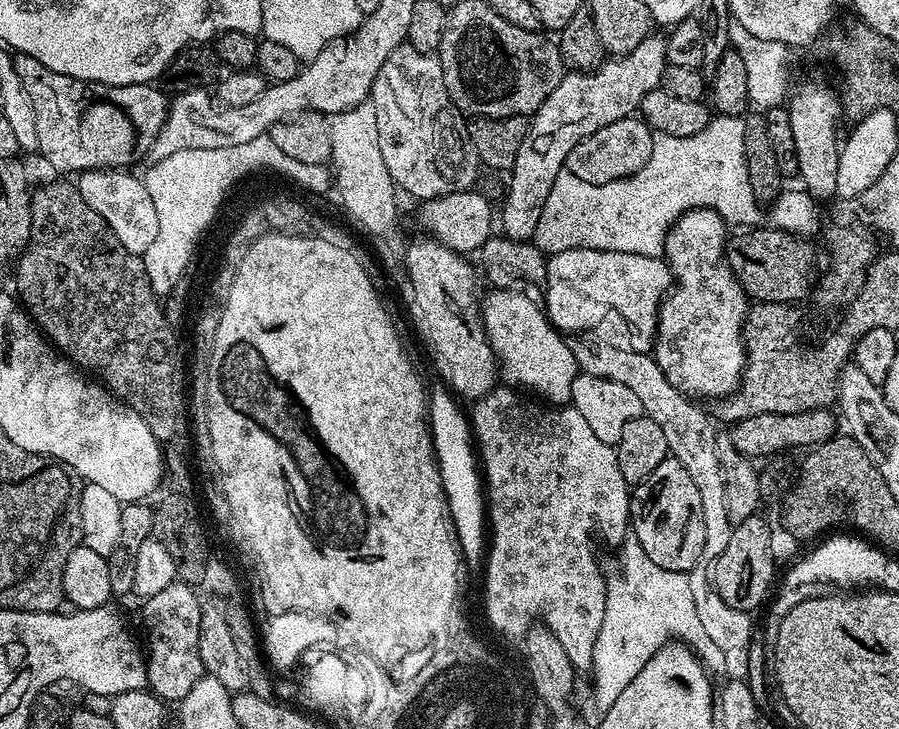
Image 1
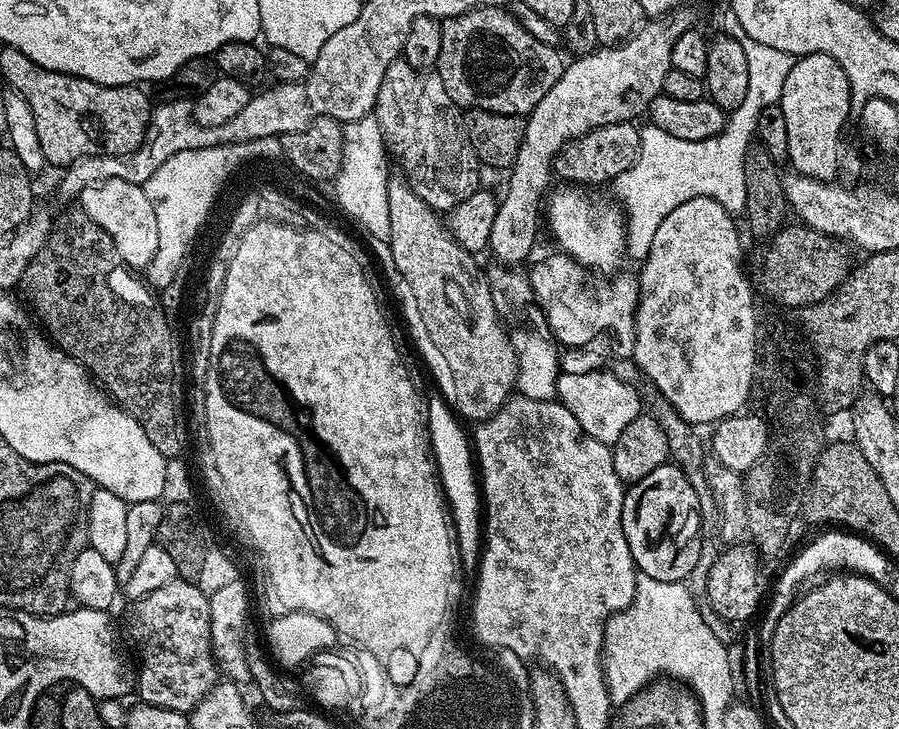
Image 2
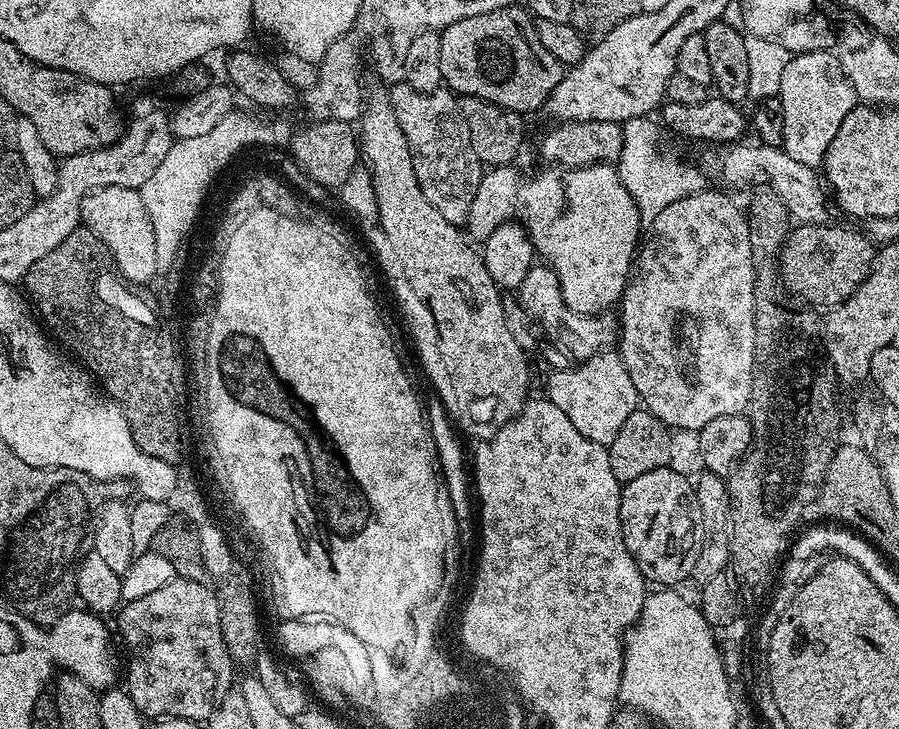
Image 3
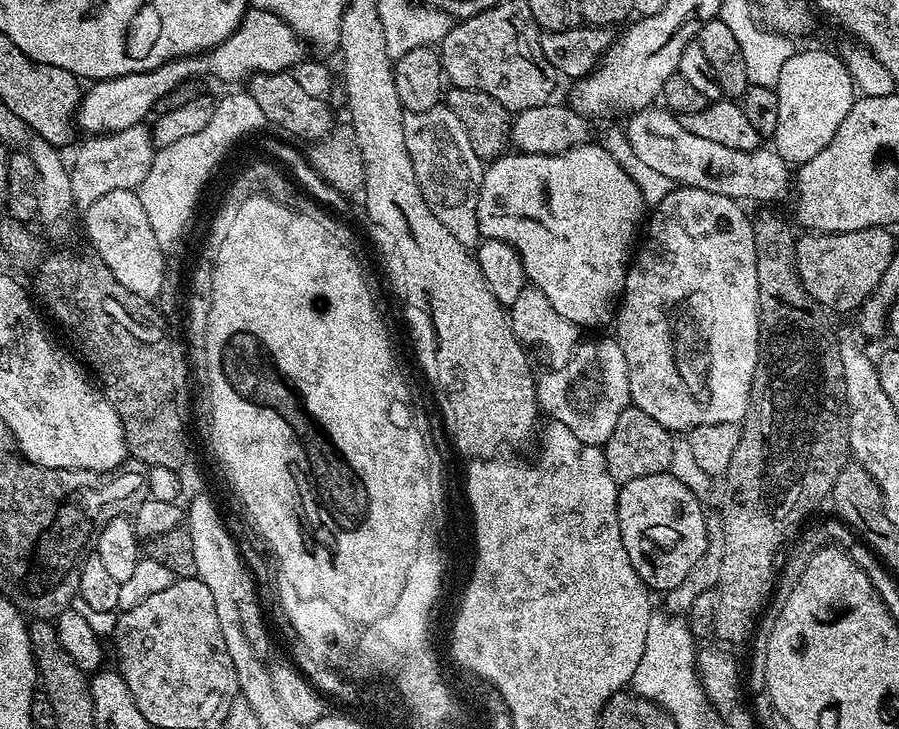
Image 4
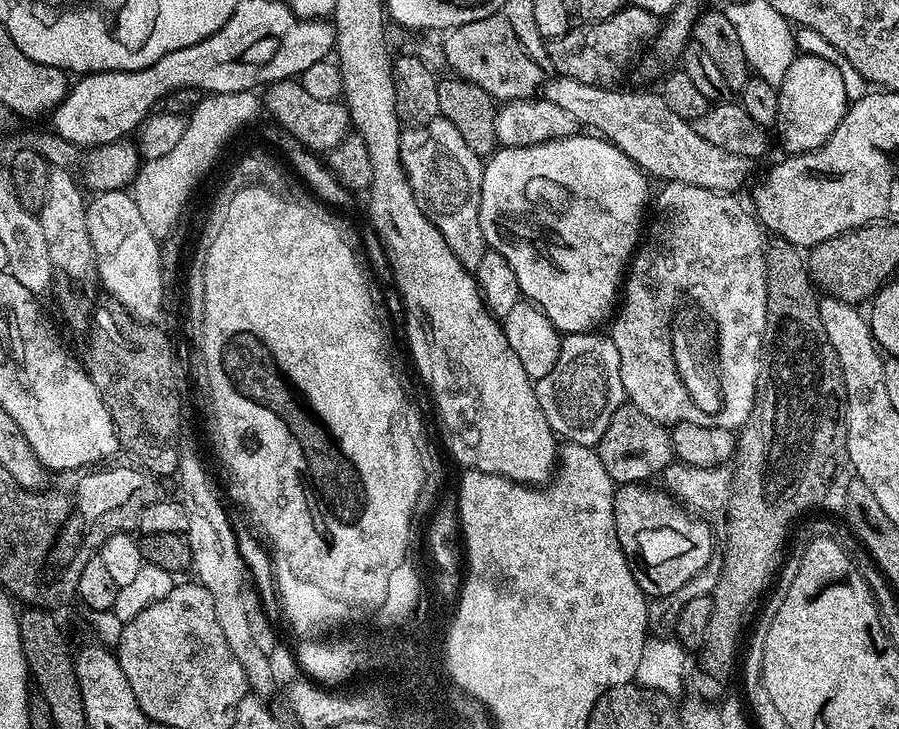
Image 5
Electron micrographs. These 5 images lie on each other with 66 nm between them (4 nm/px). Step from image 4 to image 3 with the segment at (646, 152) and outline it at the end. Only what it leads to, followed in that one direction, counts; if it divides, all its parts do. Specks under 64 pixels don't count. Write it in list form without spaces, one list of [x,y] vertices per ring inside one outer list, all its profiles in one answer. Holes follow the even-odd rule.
[[[738,142],[717,151],[720,153],[716,156],[716,176],[722,183],[729,184],[729,186],[724,186],[729,189],[745,188],[745,190],[751,189],[753,186],[766,186],[770,190],[774,190],[774,194],[778,194],[778,198],[782,198],[782,202],[786,202],[786,210],[792,215],[793,221],[802,224],[829,223],[830,196],[817,169],[802,166],[802,162],[790,158],[790,154],[786,154],[783,147],[775,148],[759,142],[744,143]]]

